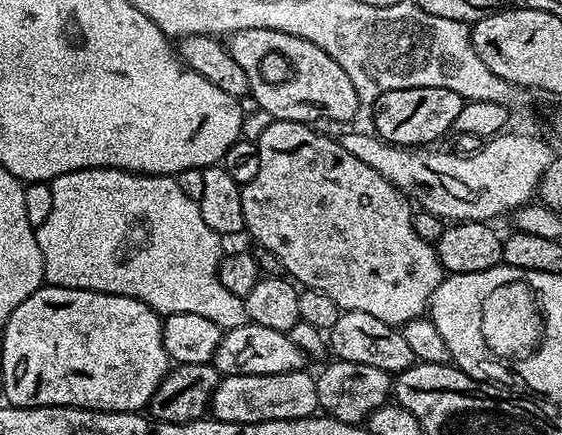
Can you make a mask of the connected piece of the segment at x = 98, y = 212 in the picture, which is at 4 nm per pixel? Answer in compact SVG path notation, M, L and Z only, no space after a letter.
M87 168L67 172L53 179L49 187L53 197L51 216L36 227L48 285L131 296L162 316L191 312L211 320L211 324L221 327L222 331L247 321L244 298L235 296L235 292L227 292L217 276L223 257L222 235L203 224L199 203L183 196L176 177L130 174L115 168Z

